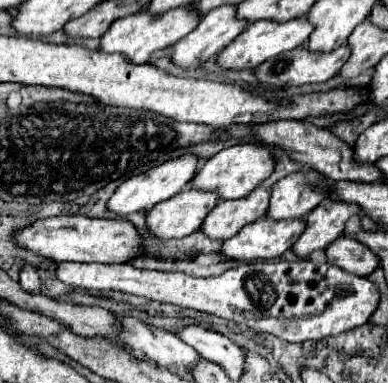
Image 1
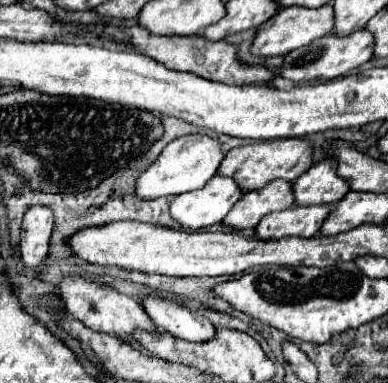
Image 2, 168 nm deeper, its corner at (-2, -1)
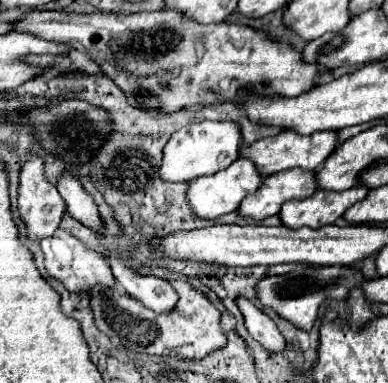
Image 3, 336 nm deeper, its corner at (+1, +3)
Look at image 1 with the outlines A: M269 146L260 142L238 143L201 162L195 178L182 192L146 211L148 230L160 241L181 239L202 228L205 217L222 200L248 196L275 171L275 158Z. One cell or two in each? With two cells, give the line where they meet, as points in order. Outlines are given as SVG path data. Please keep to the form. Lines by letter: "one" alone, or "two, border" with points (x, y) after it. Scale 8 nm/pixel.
A: two, border (189, 186), (213, 190), (221, 198)

